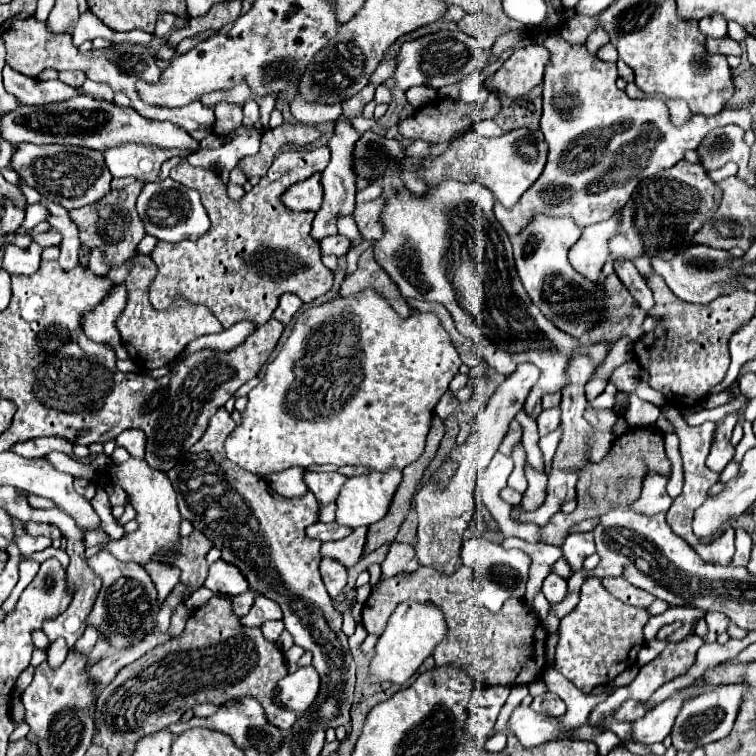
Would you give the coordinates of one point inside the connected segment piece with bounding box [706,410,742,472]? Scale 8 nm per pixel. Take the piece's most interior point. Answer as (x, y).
(722, 451)

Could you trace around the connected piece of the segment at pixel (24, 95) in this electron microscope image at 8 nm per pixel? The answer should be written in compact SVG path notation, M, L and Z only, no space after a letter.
M4 68L4 88L8 94L16 96L20 104L36 104L36 106L68 100L78 94L74 88L70 88L60 80L38 82L12 68Z

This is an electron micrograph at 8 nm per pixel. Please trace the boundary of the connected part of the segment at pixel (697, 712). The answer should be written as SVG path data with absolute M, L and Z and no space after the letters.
M740 684L740 686L724 686L720 690L714 690L710 694L698 696L694 700L688 700L684 704L684 710L680 710L680 714L676 716L676 722L672 726L672 746L678 752L692 752L698 746L706 746L710 742L716 742L724 736L730 734L732 724L736 720L740 702L742 702L742 692L748 690L748 686Z

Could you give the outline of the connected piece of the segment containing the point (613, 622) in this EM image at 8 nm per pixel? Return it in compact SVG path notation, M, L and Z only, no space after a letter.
M588 578L582 584L578 606L572 610L572 614L566 614L560 620L560 640L558 640L558 646L556 646L556 668L574 686L578 686L582 692L590 692L594 686L608 684L612 678L616 678L616 674L620 674L630 666L629 660L632 654L633 663L636 661L636 654L638 654L640 646L644 644L642 628L648 622L648 618L650 616L648 616L648 612L644 608L634 608L634 606L628 606L628 604L622 604L614 596L610 596L602 588L600 578Z

